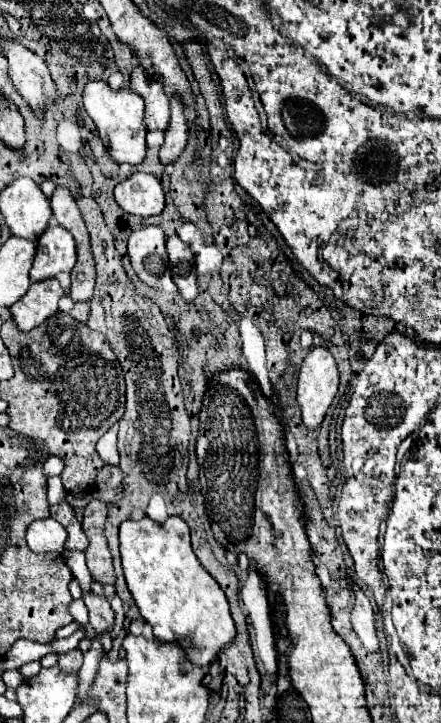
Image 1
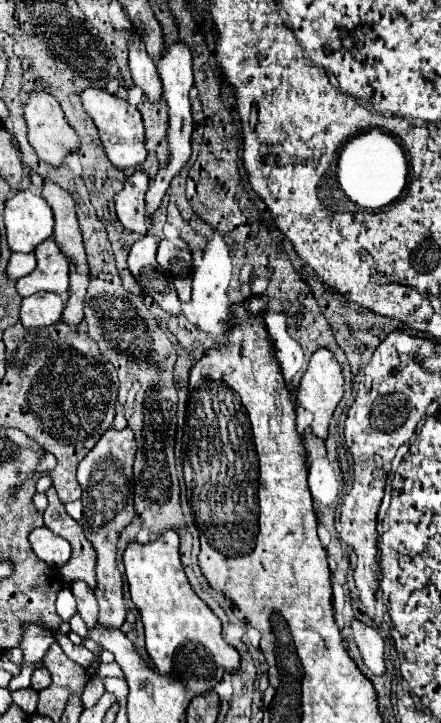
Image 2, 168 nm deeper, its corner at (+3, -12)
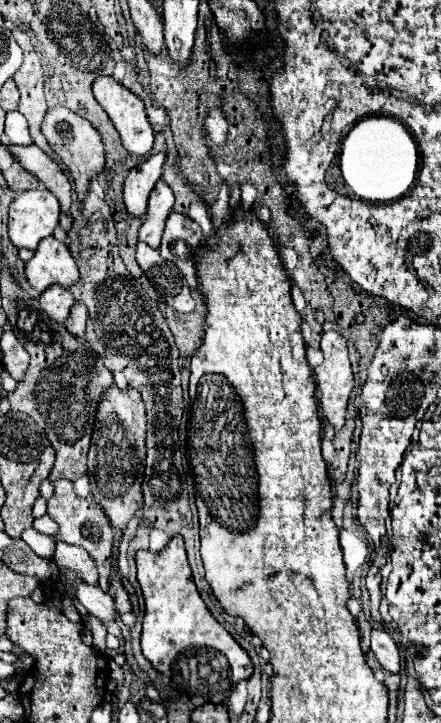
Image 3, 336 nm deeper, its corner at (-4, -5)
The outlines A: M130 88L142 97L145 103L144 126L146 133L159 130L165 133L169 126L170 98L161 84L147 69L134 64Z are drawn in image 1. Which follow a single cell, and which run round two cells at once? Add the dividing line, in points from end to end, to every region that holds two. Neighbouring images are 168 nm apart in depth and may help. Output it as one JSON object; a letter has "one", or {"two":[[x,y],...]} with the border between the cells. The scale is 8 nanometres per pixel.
{"A":"one"}

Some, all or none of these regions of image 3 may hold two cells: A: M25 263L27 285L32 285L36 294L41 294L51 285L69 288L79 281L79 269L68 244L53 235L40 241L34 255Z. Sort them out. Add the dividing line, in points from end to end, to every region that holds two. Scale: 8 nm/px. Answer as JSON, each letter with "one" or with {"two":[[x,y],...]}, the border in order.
{"A":"one"}

